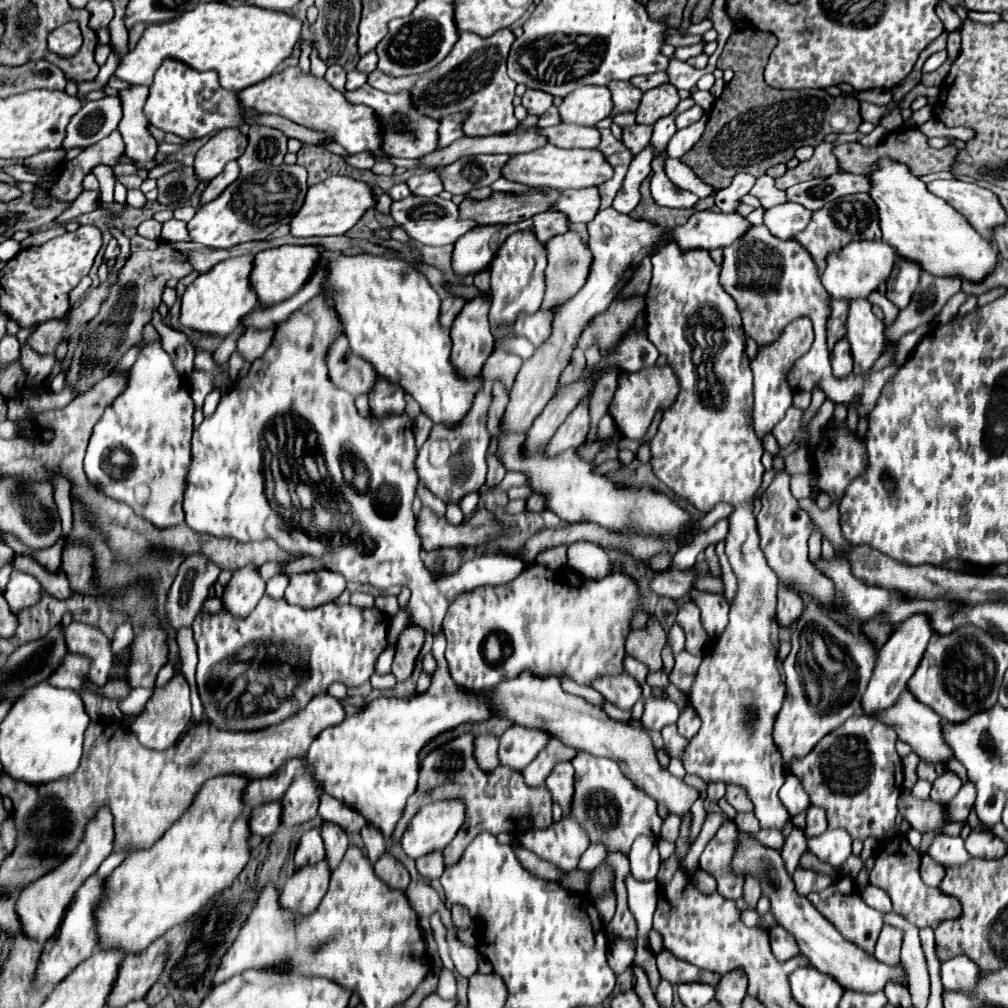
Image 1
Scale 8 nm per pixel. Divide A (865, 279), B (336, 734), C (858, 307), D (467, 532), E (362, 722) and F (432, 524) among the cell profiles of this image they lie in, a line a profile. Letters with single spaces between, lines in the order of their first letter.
A
B E
C
D F

